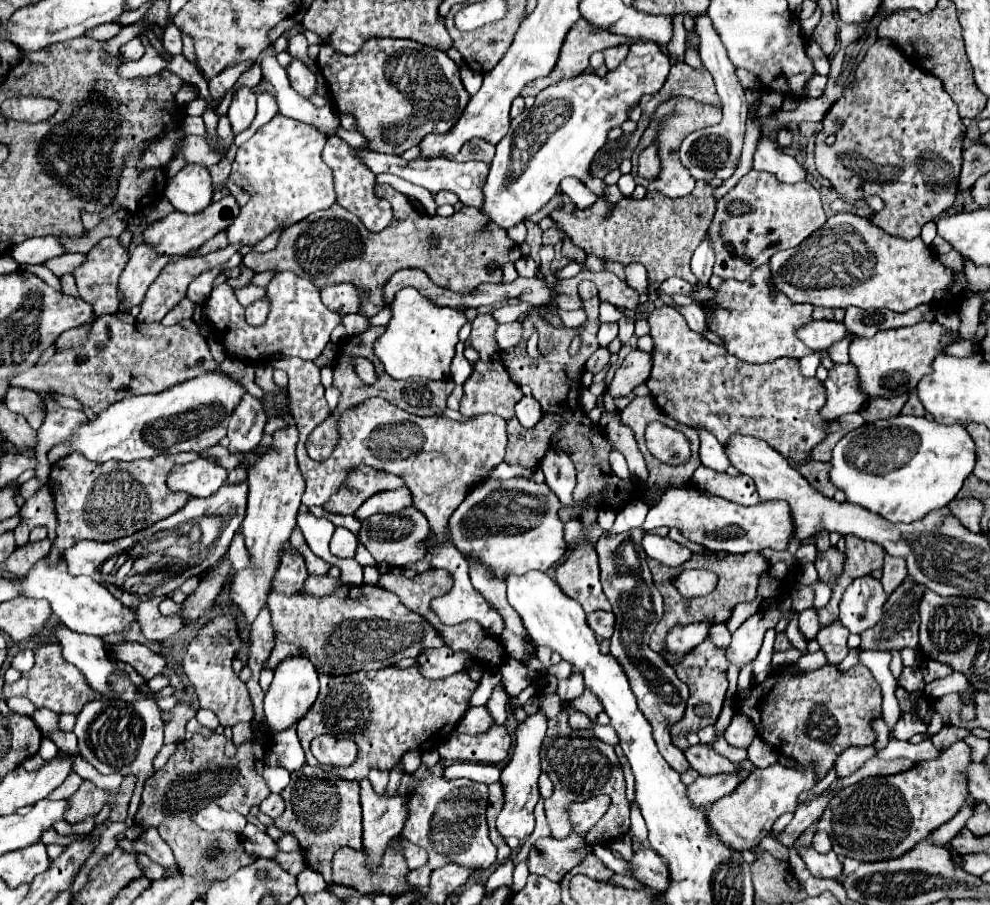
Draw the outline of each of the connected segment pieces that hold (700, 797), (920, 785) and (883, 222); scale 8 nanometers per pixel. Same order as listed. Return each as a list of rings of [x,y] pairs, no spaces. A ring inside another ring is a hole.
[[[739,769],[735,775],[713,775],[713,777],[697,777],[691,785],[687,785],[687,799],[693,807],[707,807],[719,797],[729,795],[745,773]]]
[[[965,741],[953,743],[941,751],[937,761],[923,761],[909,771],[889,777],[867,777],[855,785],[845,787],[827,805],[819,829],[827,831],[833,851],[839,857],[857,861],[883,861],[901,857],[919,841],[925,841],[931,831],[949,821],[965,803],[967,785],[957,773],[969,765],[969,747]],[[899,793],[903,799],[899,799]]]
[[[877,39],[867,55],[863,57],[863,61],[859,63],[857,71],[855,71],[855,85],[853,87],[847,87],[843,91],[843,95],[833,103],[833,107],[827,111],[825,119],[823,119],[823,129],[817,133],[815,137],[815,163],[817,163],[817,171],[831,181],[831,185],[835,187],[835,191],[839,193],[841,199],[845,201],[859,201],[859,199],[867,199],[869,195],[877,195],[883,199],[885,203],[885,211],[881,211],[879,215],[873,215],[869,217],[869,221],[873,225],[877,225],[879,229],[883,229],[885,233],[893,235],[893,237],[901,237],[901,239],[913,239],[913,237],[919,237],[921,233],[921,227],[927,223],[927,221],[933,221],[937,219],[947,207],[953,205],[959,189],[957,189],[957,177],[959,177],[959,171],[961,171],[961,145],[963,145],[963,137],[965,137],[965,125],[957,113],[957,105],[953,103],[953,99],[945,93],[941,81],[937,81],[937,77],[933,77],[931,73],[925,73],[923,69],[917,69],[915,65],[911,65],[901,53],[897,47],[893,47],[893,41],[891,39]],[[837,121],[843,121],[843,129],[835,131],[835,123]],[[835,131],[835,141],[829,145],[827,143],[827,137]]]

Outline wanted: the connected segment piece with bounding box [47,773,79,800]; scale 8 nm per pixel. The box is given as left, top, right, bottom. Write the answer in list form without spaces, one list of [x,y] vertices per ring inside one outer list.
[[[71,773],[51,795],[48,795],[48,799],[51,800],[60,800],[67,799],[69,795],[73,795],[75,793],[75,789],[77,789],[79,785],[77,785],[77,781],[75,781],[75,773]]]

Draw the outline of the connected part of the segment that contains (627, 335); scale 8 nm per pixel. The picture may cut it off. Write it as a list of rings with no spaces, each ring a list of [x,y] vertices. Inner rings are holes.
[[[623,317],[617,322],[617,324],[619,327],[618,338],[623,343],[628,342],[634,334],[635,322],[629,320],[627,317]]]

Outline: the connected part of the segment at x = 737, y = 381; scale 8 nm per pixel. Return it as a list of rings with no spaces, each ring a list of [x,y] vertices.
[[[665,305],[649,315],[649,325],[653,337],[649,389],[665,415],[685,425],[699,423],[721,443],[733,433],[763,439],[799,463],[805,463],[805,453],[827,435],[829,423],[817,417],[825,403],[825,389],[817,379],[801,375],[797,359],[781,357],[763,365],[745,363],[691,331],[679,313]]]

